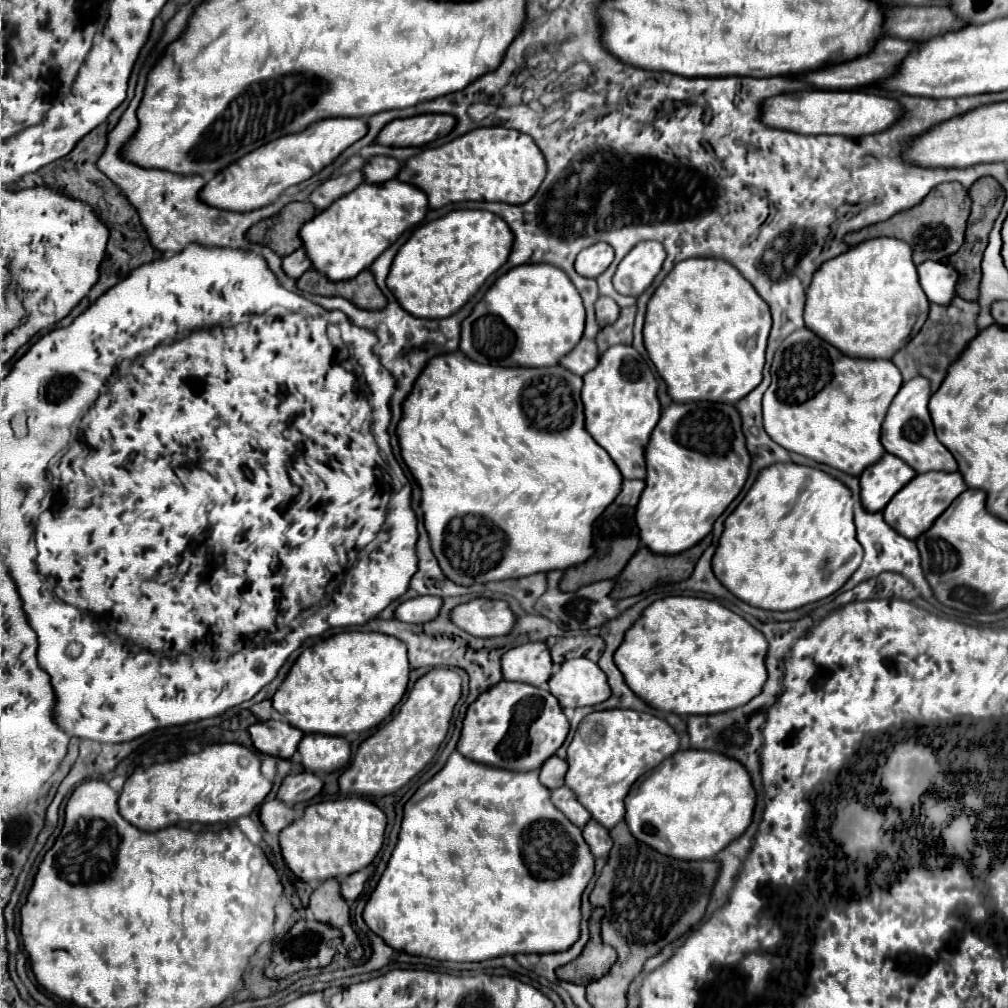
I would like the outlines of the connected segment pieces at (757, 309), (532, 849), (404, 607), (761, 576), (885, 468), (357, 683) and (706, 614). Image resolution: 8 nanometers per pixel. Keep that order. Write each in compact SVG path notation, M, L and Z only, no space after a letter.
M697 257L677 263L649 299L643 343L675 403L737 403L763 379L769 329L769 307L753 285L731 263Z
M453 753L445 767L431 777L425 785L421 785L415 795L405 803L405 815L399 831L399 841L391 853L385 873L381 875L377 889L371 893L365 909L363 921L365 925L379 935L391 949L405 951L409 955L421 955L439 961L485 961L503 955L517 955L517 953L551 953L551 951L565 951L569 949L579 937L579 921L581 921L581 895L587 883L595 873L593 855L587 843L581 837L581 829L569 823L561 811L557 811L551 803L551 791L539 783L539 771L507 771L489 767L483 763L475 763L461 753Z
M417 597L417 599L407 599L395 609L395 619L405 621L405 623L425 623L431 621L441 607L439 597Z
M775 463L773 467L765 467L753 487L749 489L749 493L743 497L743 501L737 505L737 509L725 519L725 529L723 535L719 539L719 547L713 555L711 567L713 573L717 575L717 579L721 581L723 587L727 587L735 597L739 597L741 601L759 607L759 609L769 609L769 611L791 611L797 607L803 607L807 603L819 601L829 597L831 593L835 593L837 589L843 587L843 583L853 575L853 571L859 567L863 557L863 547L859 545L859 541L855 539L855 527L853 527L853 495L849 491L849 487L845 487L845 483L841 483L839 479L833 479L831 475L827 475L821 469L813 469L807 465L797 465L797 463Z
M885 453L873 467L867 467L867 471L859 477L863 507L873 513L883 511L893 495L901 491L913 477L915 471L905 461L891 453Z
M349 631L319 641L313 649L305 649L293 667L289 669L285 681L273 695L273 709L277 709L293 727L303 733L325 733L325 735L347 735L377 727L385 721L393 707L401 701L409 681L407 647L399 639L381 633L361 633Z
M665 597L651 603L627 629L613 659L629 689L651 707L675 715L711 715L737 709L757 697L767 679L765 655L763 633L733 611L703 597Z

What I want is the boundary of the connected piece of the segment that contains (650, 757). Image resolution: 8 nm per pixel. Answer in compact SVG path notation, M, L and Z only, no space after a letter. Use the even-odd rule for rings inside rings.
M607 709L607 711L597 711L587 715L577 731L575 737L571 741L571 745L567 747L567 775L565 775L565 785L577 795L579 803L585 805L587 811L591 811L591 817L601 823L605 829L615 827L623 815L625 815L625 805L623 799L629 793L631 785L647 771L651 771L653 767L657 767L665 757L673 755L679 749L679 737L673 731L673 727L649 713L641 713L641 711L633 711L633 709Z

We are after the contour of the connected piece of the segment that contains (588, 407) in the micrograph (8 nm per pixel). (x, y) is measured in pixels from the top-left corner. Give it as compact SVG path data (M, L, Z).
M613 345L601 357L595 369L583 377L581 401L587 433L609 453L623 479L645 479L645 445L659 421L661 405L657 399L657 381L647 363L631 345Z

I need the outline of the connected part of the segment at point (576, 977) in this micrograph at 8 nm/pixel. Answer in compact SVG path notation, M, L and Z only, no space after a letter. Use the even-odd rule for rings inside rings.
M595 909L595 913L589 919L591 937L589 937L589 943L585 945L583 953L577 959L573 959L571 963L567 963L555 971L559 981L587 985L593 979L603 977L611 969L611 965L615 963L615 959L617 959L615 949L601 943L601 935L599 935L601 917L603 917L601 913L603 913L603 909Z

